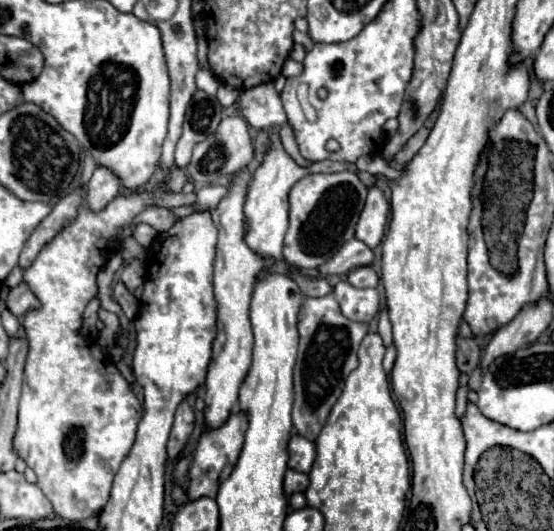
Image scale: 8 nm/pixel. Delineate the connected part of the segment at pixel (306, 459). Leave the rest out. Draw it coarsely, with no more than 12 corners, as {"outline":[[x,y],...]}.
{"outline":[[301,435],[289,439],[289,467],[309,473],[313,443]]}

